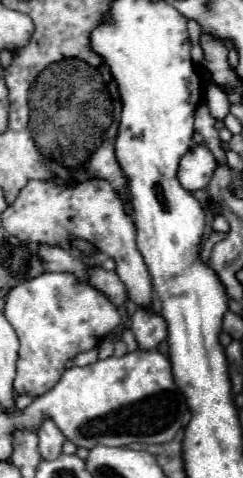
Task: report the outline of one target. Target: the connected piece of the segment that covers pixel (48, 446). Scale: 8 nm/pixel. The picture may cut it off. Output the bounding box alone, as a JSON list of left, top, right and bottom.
[38,420,64,460]

